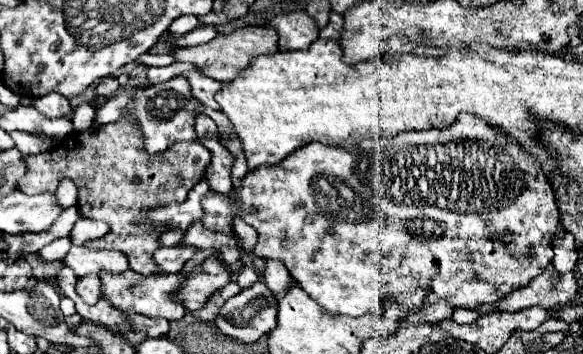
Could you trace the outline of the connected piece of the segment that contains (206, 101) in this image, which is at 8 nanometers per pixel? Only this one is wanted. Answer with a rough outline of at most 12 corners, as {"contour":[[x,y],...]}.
{"contour":[[182,73],[192,97],[216,109],[214,93],[224,85],[202,73]]}

